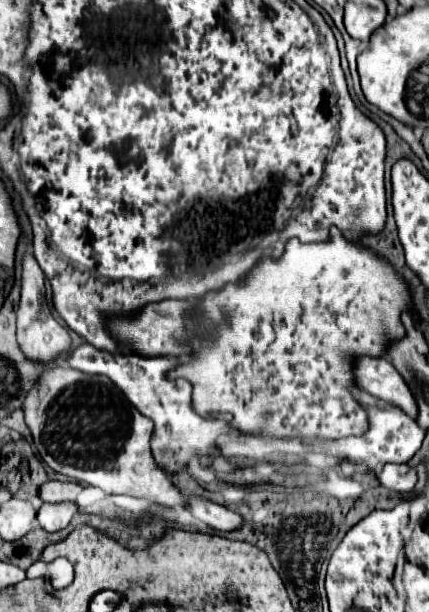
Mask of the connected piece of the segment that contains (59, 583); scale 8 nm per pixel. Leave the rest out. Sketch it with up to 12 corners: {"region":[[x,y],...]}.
{"region":[[67,558],[35,562],[27,578],[45,578],[53,588],[73,582],[73,566]]}

